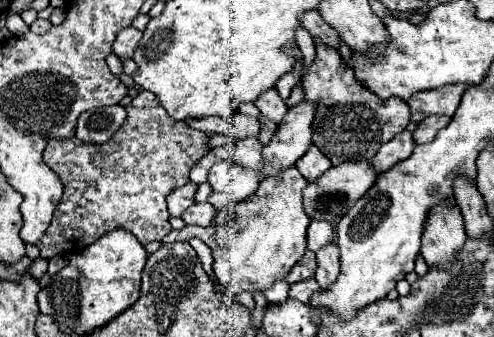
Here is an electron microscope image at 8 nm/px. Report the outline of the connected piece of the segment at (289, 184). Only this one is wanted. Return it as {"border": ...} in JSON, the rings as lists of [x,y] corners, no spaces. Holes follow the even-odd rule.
{"border":[[[289,166],[279,176],[263,178],[259,184],[259,190],[255,196],[251,196],[245,202],[229,206],[229,210],[235,214],[237,226],[233,232],[229,228],[223,228],[223,212],[217,214],[215,226],[217,226],[217,252],[213,254],[213,270],[223,284],[223,292],[229,296],[235,296],[239,292],[249,290],[261,290],[265,298],[271,304],[281,304],[289,298],[289,286],[285,282],[285,276],[289,268],[303,256],[307,250],[307,226],[311,218],[307,216],[303,208],[303,188],[307,186],[307,180],[303,180],[297,166]],[[223,272],[241,272],[241,276],[223,276]]]}

